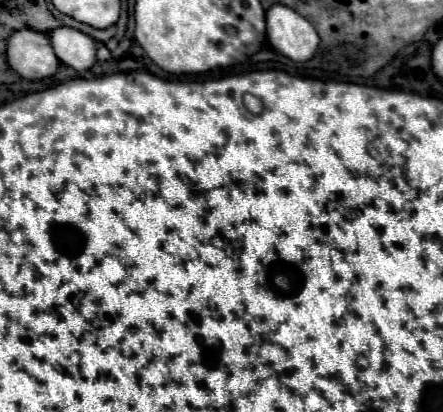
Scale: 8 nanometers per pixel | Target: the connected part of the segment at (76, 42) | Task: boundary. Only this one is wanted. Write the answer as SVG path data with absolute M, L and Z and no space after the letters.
M61 26L61 28L55 28L51 34L51 46L57 54L57 58L75 68L75 70L89 70L93 64L95 64L95 50L97 50L97 44L91 36L75 30L75 28L69 28L69 26Z

